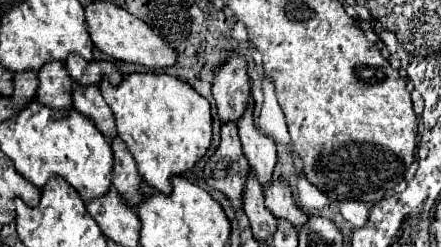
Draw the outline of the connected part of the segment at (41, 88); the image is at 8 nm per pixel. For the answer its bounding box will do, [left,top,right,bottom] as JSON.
[36,63,72,109]

